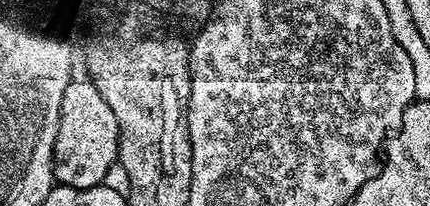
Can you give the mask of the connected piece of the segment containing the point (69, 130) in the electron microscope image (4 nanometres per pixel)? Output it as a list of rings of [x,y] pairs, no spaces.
[[[74,80],[66,88],[66,96],[62,98],[54,155],[56,182],[61,186],[79,190],[99,186],[103,183],[106,172],[110,172],[110,168],[117,165],[119,152],[118,120],[114,120],[110,104],[102,100],[102,92],[94,88],[92,81]]]

